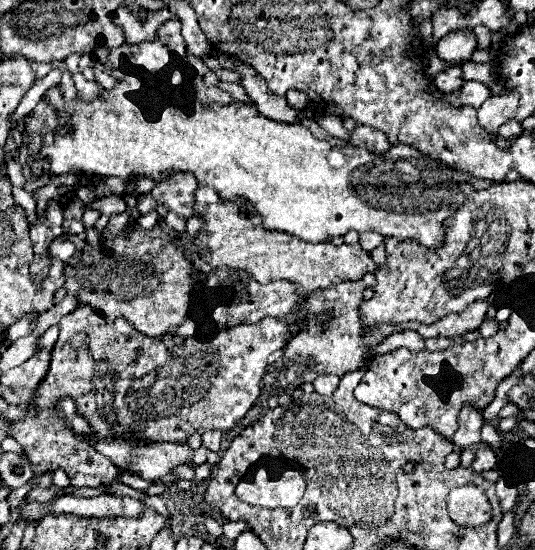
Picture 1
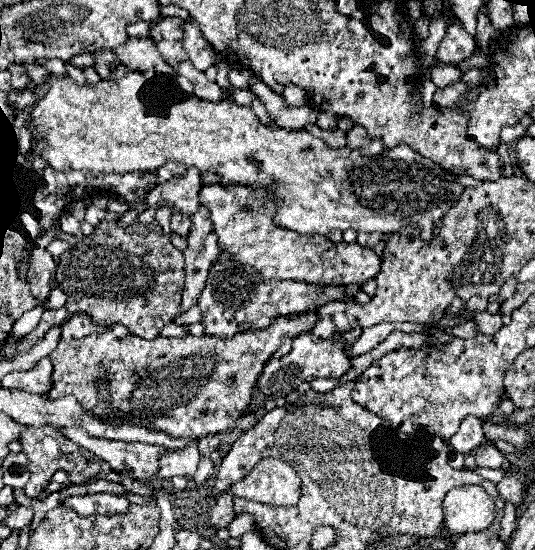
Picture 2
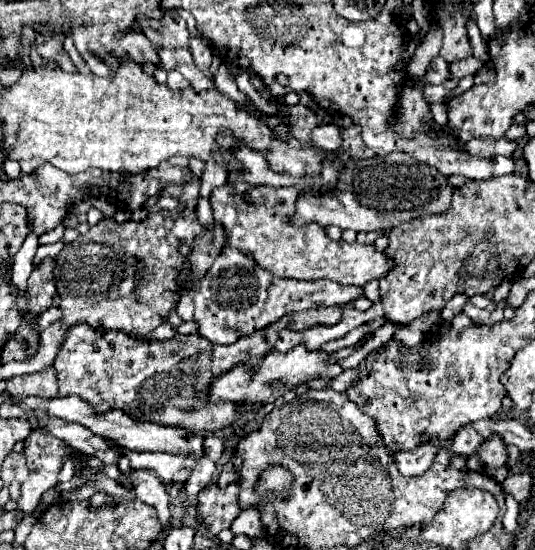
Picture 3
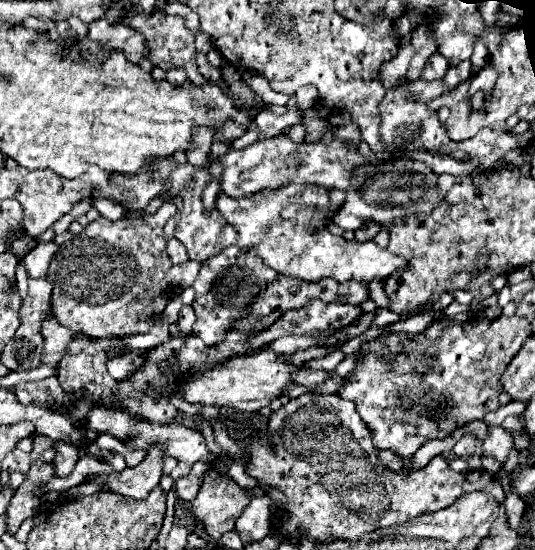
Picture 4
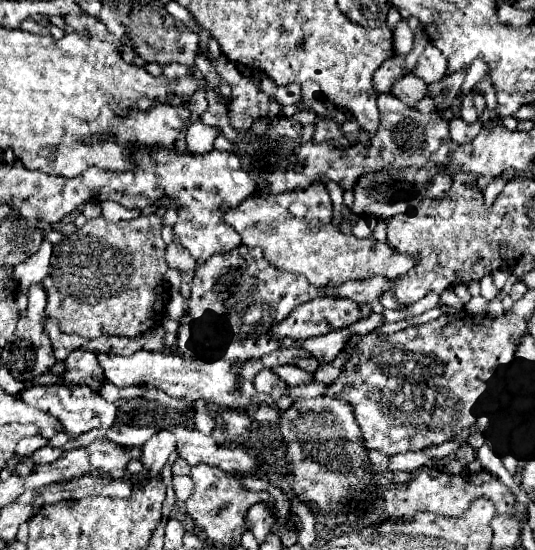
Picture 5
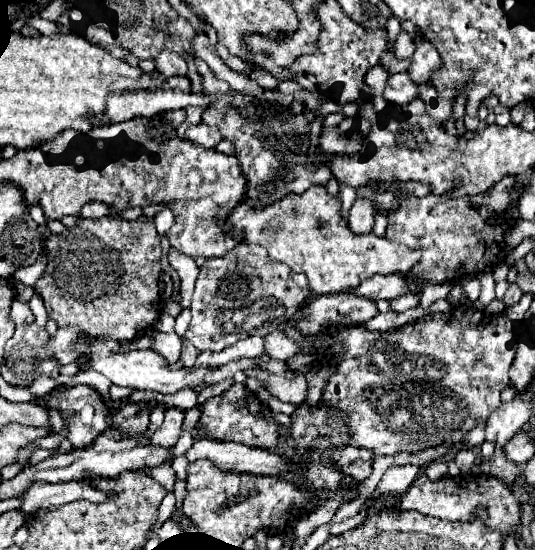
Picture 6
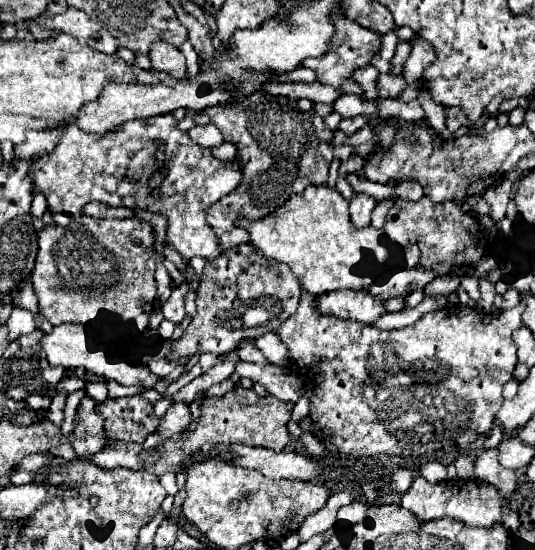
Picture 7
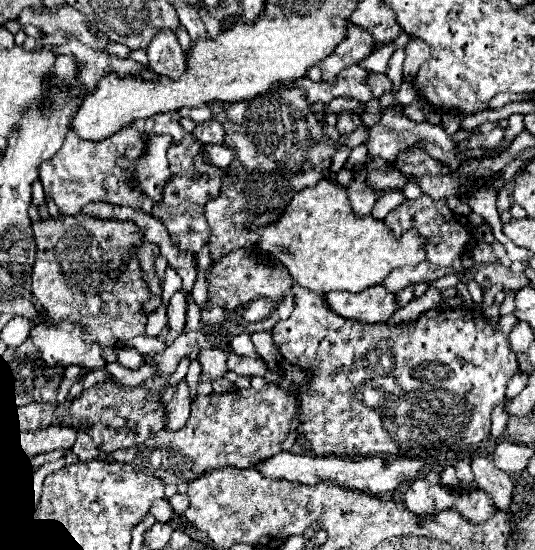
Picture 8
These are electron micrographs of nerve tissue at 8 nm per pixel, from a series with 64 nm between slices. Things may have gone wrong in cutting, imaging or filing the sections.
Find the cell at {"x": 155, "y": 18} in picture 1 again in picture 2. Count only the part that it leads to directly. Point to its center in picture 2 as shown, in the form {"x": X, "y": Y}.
{"x": 138, "y": 29}

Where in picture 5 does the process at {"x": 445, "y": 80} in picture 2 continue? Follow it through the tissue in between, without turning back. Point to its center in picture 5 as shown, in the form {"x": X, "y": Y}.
{"x": 430, "y": 68}

